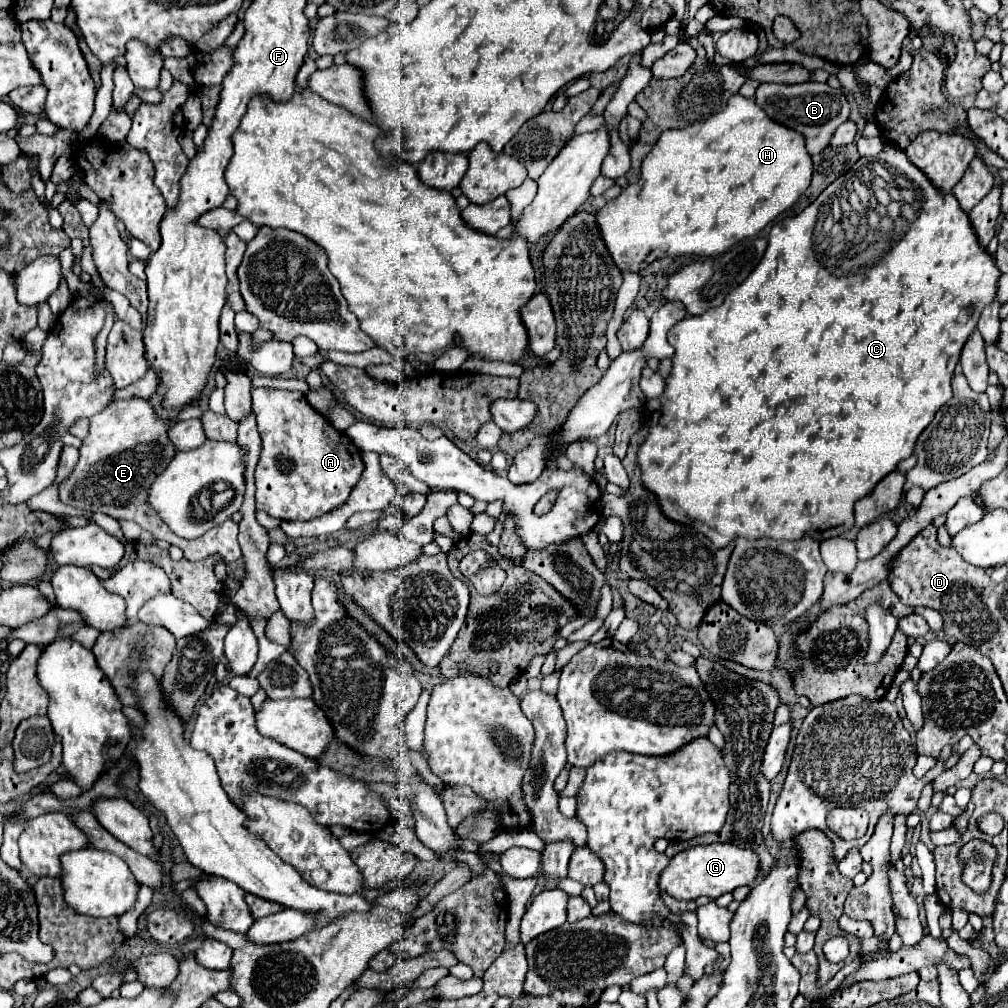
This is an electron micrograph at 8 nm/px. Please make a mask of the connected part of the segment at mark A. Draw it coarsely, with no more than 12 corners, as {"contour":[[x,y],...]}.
{"contour":[[252,389],[256,509],[322,517],[364,463],[300,391]]}

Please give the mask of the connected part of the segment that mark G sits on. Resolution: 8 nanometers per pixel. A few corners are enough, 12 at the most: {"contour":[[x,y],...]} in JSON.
{"contour":[[728,843],[674,855],[658,887],[718,899],[758,877],[758,855]]}

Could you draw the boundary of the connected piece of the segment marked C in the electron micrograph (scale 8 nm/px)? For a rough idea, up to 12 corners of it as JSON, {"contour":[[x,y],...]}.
{"contour":[[840,177],[670,329],[636,453],[730,541],[854,527],[1000,271],[954,195]]}

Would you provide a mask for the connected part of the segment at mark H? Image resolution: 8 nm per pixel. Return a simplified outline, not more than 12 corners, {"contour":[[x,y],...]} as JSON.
{"contour":[[734,95],[662,133],[596,213],[620,271],[716,257],[810,185]]}

